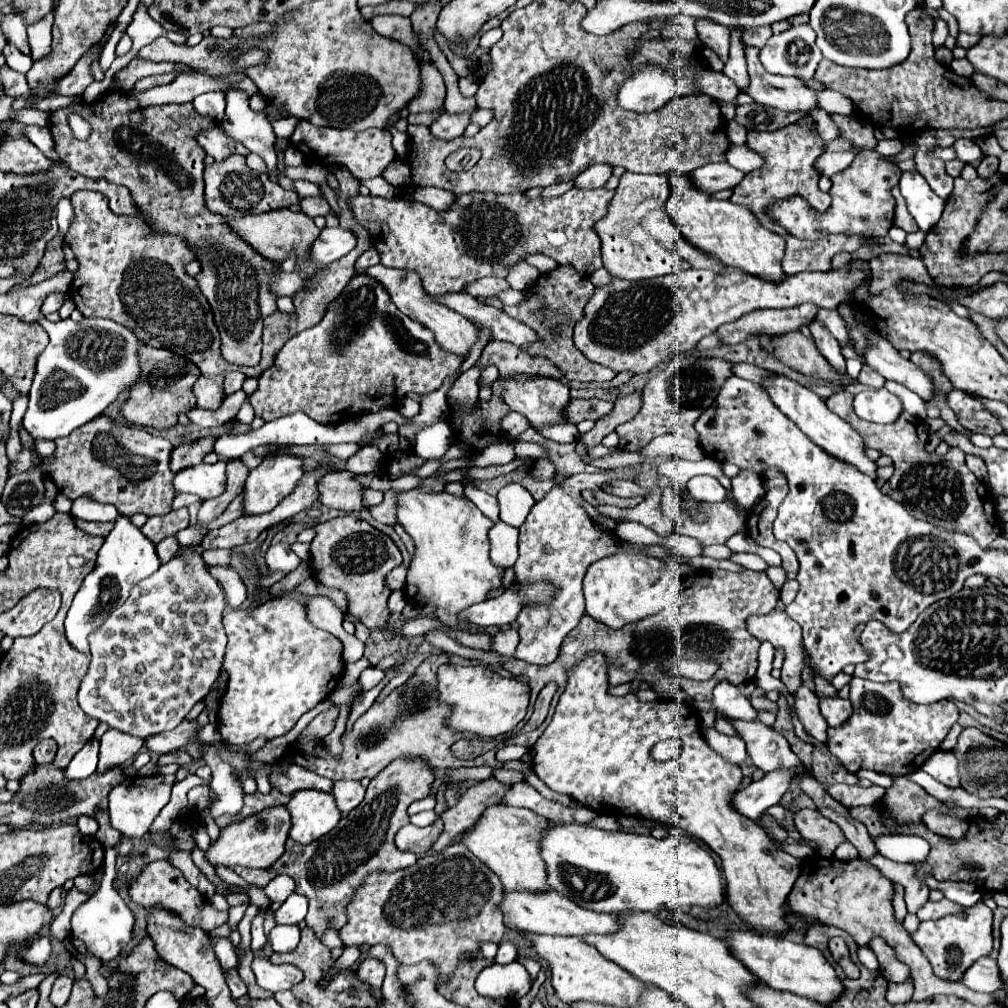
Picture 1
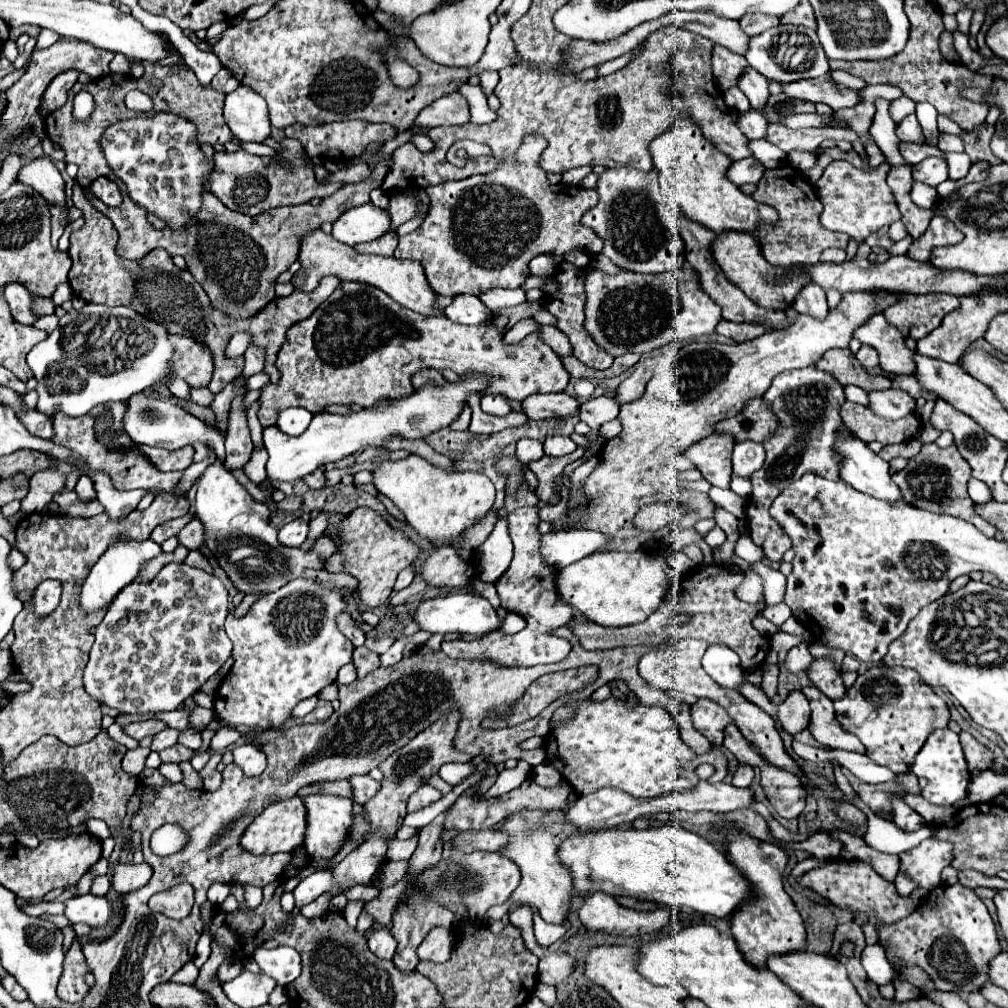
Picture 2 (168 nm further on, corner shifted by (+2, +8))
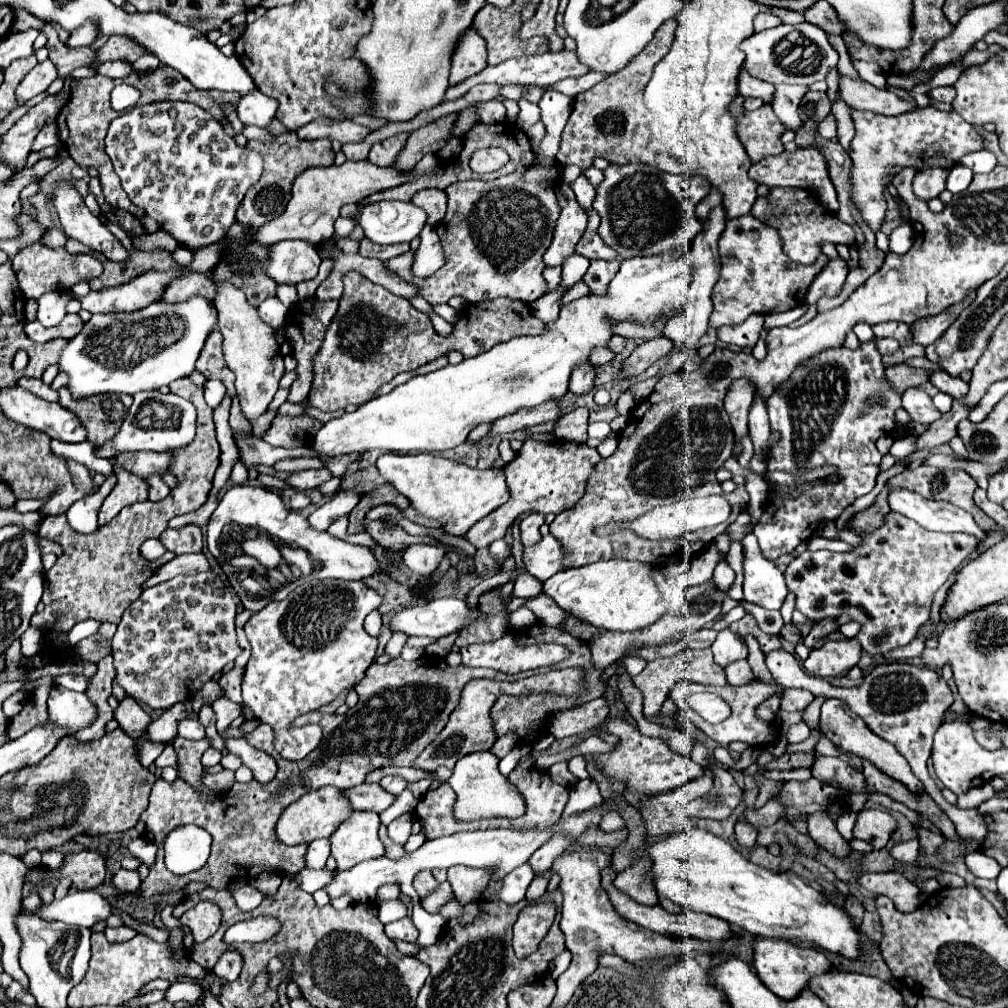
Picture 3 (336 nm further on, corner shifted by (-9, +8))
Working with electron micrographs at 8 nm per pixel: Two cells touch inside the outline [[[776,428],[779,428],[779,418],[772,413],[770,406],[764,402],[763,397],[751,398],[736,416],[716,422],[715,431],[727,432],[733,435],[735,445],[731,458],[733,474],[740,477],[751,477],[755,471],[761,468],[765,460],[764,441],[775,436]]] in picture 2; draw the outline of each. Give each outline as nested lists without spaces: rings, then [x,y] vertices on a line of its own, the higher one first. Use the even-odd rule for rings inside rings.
[[[763,397],[749,399],[739,414],[715,425],[715,431],[731,433],[735,442],[750,440],[760,444],[773,438],[776,428],[779,428],[779,418]]]
[[[750,440],[735,442],[731,458],[733,474],[740,477],[751,477],[755,471],[761,468],[764,460],[763,444]]]

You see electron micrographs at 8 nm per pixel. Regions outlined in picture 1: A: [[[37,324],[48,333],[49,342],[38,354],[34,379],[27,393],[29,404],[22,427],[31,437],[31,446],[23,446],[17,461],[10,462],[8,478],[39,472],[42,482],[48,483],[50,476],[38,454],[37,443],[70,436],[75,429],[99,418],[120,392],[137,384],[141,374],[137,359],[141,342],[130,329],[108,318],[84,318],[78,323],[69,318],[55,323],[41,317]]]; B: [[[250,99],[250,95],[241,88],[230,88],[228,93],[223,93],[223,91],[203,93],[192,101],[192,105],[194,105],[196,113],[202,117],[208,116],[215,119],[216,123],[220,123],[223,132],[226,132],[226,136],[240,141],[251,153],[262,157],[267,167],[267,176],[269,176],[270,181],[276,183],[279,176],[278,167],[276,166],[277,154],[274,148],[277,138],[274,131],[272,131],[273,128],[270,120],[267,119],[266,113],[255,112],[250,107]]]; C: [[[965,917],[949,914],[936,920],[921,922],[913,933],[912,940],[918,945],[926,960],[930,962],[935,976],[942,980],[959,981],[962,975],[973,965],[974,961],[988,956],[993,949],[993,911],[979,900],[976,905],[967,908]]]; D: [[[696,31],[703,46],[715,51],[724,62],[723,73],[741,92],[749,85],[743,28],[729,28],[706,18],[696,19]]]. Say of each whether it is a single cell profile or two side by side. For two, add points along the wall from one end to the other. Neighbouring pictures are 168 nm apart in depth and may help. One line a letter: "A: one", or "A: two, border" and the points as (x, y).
A: one
B: two, border (225, 93), (225, 110), (220, 123)
C: one
D: two, border (730, 28), (728, 55), (724, 62)

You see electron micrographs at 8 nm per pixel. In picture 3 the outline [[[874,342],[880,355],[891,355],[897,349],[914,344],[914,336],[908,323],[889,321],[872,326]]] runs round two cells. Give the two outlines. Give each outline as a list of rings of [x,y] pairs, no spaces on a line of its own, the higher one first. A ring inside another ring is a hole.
[[[889,321],[872,326],[875,338],[890,338],[898,341],[899,346],[905,347],[914,344],[914,336],[908,323]]]
[[[874,338],[874,342],[880,355],[891,355],[900,348],[899,343],[895,339],[890,338]]]

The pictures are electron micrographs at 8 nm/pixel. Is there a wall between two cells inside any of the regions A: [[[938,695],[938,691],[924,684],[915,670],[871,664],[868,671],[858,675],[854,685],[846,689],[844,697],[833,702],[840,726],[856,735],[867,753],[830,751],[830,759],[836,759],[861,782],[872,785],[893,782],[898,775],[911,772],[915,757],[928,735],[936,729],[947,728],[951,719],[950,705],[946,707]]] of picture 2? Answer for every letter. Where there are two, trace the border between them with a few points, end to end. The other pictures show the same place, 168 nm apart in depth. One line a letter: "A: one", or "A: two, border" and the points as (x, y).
A: two, border (866, 755), (868, 759), (887, 766), (897, 775)

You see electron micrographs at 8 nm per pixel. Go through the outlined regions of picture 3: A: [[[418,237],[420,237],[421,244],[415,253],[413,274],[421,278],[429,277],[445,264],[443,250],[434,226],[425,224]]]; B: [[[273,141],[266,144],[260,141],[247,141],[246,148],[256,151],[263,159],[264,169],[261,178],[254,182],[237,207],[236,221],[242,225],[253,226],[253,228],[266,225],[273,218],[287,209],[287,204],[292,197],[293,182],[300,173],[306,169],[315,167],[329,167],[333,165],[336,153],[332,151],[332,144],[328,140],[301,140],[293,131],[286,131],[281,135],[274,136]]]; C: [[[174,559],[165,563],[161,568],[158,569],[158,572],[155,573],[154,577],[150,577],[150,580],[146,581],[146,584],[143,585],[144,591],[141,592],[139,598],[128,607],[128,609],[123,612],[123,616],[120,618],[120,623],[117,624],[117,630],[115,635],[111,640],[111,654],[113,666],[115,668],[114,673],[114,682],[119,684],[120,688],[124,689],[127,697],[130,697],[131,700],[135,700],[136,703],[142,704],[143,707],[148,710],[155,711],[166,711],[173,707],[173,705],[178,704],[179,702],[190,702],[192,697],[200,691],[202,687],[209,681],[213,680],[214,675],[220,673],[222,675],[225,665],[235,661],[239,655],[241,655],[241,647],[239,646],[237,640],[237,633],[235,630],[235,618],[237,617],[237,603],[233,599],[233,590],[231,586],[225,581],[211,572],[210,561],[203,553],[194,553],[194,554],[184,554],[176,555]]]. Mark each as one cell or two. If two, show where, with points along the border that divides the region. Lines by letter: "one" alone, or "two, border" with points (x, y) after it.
A: one
B: one
C: two, border (210, 570), (194, 574), (176, 574), (167, 580), (144, 588)

